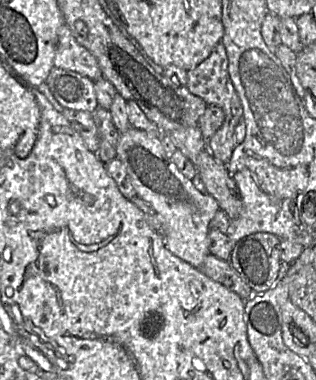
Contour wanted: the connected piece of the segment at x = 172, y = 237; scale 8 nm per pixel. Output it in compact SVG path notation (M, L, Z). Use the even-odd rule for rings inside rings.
M130 127L119 134L116 159L122 162L136 195L149 204L161 219L161 235L165 247L176 257L199 269L209 253L211 220L220 209L215 198L200 193L167 158L161 144L161 134L151 136Z

